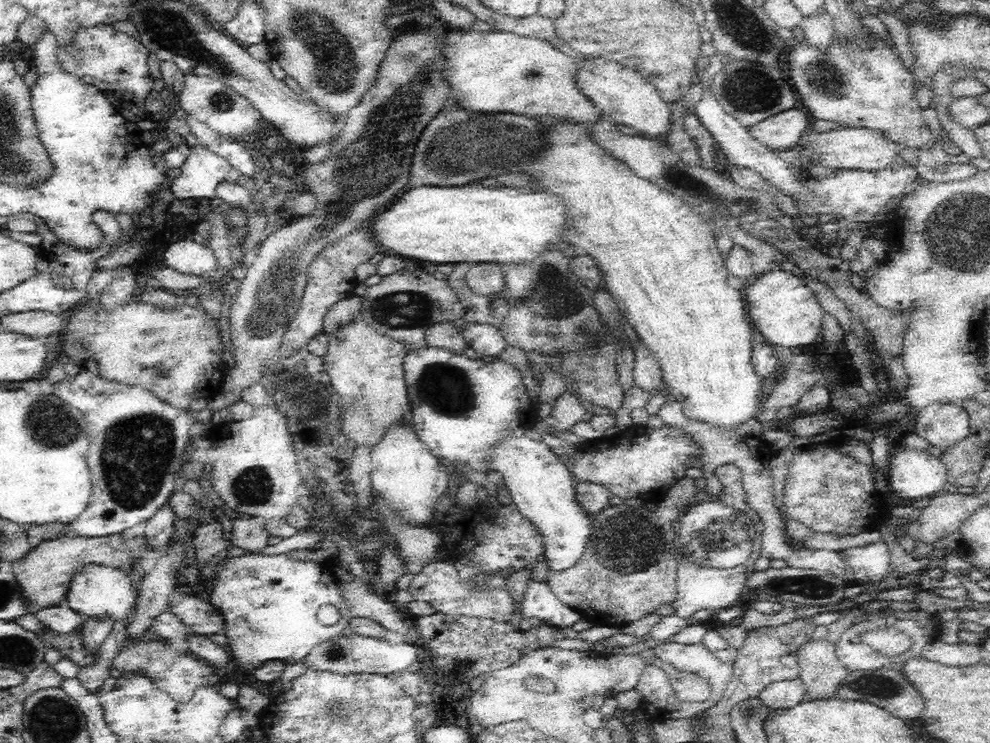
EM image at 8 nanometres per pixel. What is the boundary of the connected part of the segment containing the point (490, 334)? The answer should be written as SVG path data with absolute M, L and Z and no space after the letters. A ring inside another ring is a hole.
M470 321L460 324L460 329L469 347L482 357L496 359L507 346L502 333L494 325Z

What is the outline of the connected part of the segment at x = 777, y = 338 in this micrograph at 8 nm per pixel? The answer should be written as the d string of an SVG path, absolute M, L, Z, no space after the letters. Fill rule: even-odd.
M771 270L752 277L746 288L745 310L749 322L770 344L782 348L819 344L823 308L812 290L792 273Z

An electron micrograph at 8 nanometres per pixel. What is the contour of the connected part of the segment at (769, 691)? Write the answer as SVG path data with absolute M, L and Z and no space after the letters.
M800 678L770 684L758 697L770 710L792 708L805 701L808 689Z

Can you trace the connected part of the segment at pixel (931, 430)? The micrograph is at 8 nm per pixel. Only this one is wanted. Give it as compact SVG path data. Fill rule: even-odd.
M952 401L931 402L914 418L915 432L924 437L935 452L950 448L970 434L968 413L961 404Z

